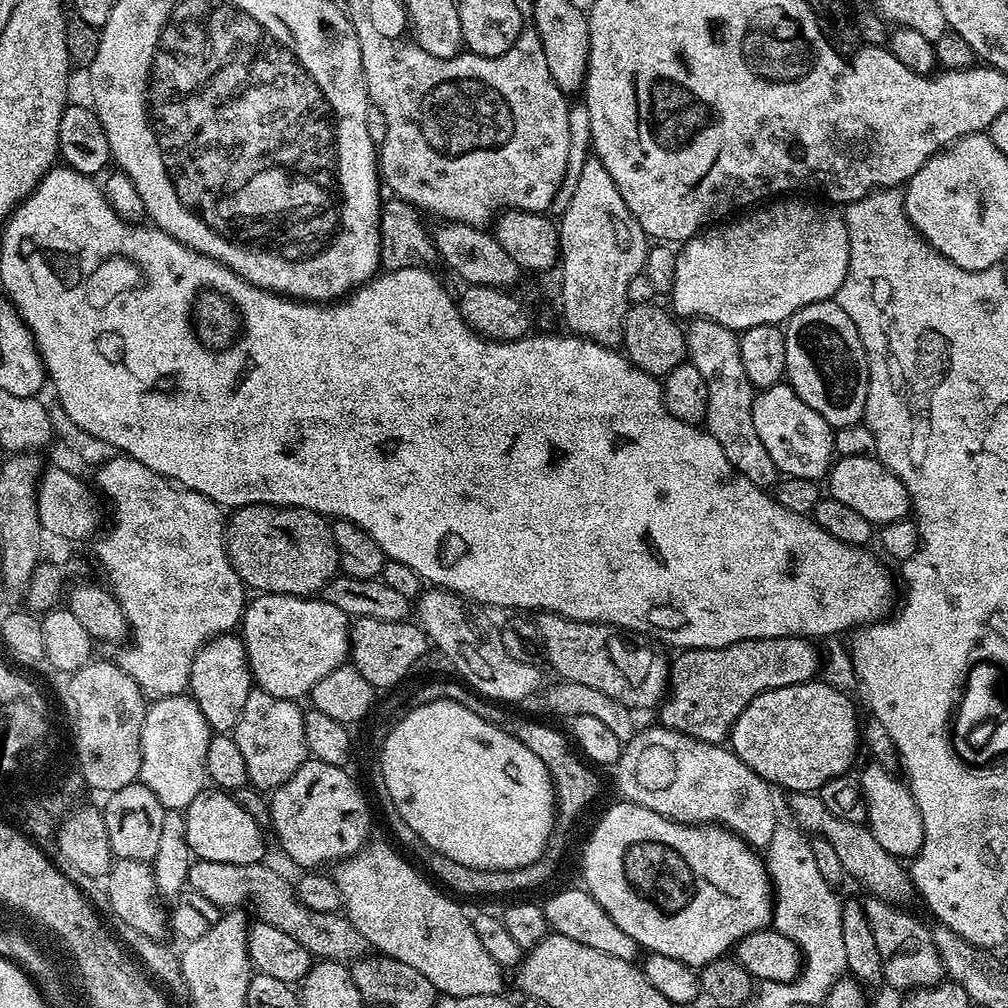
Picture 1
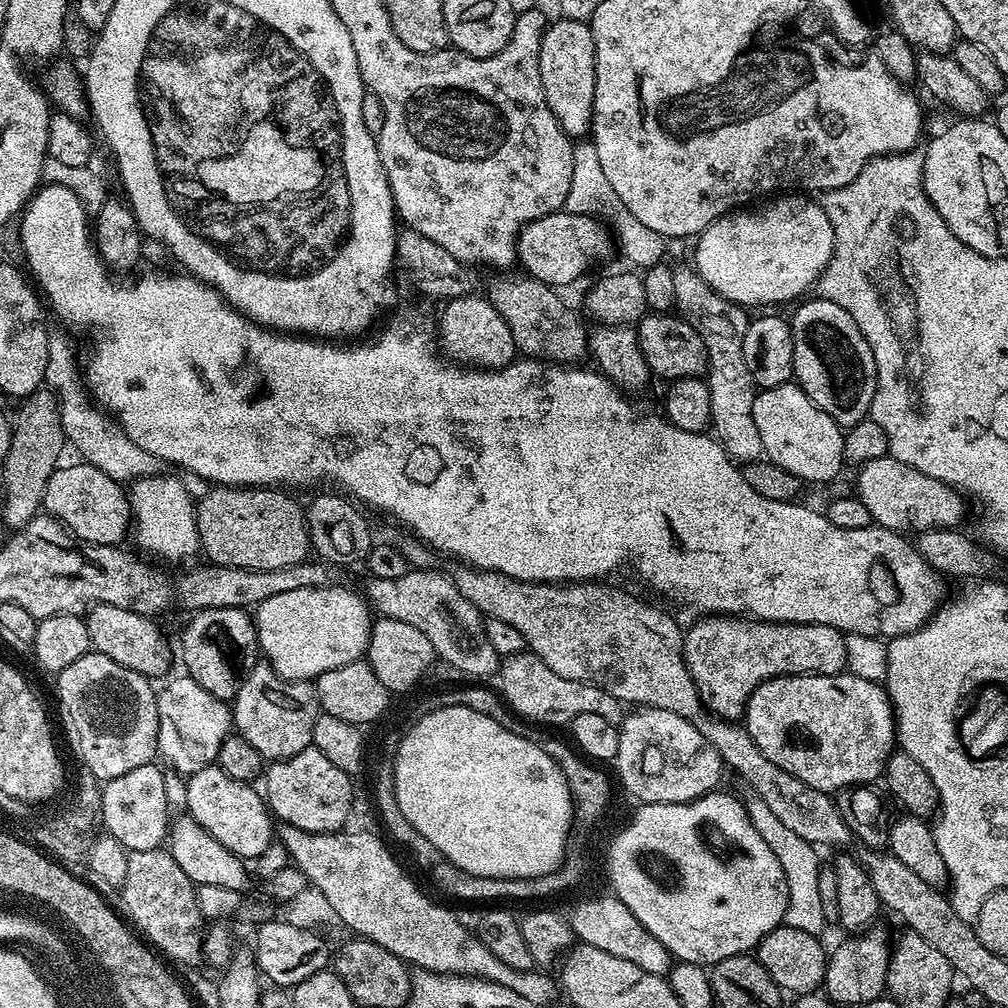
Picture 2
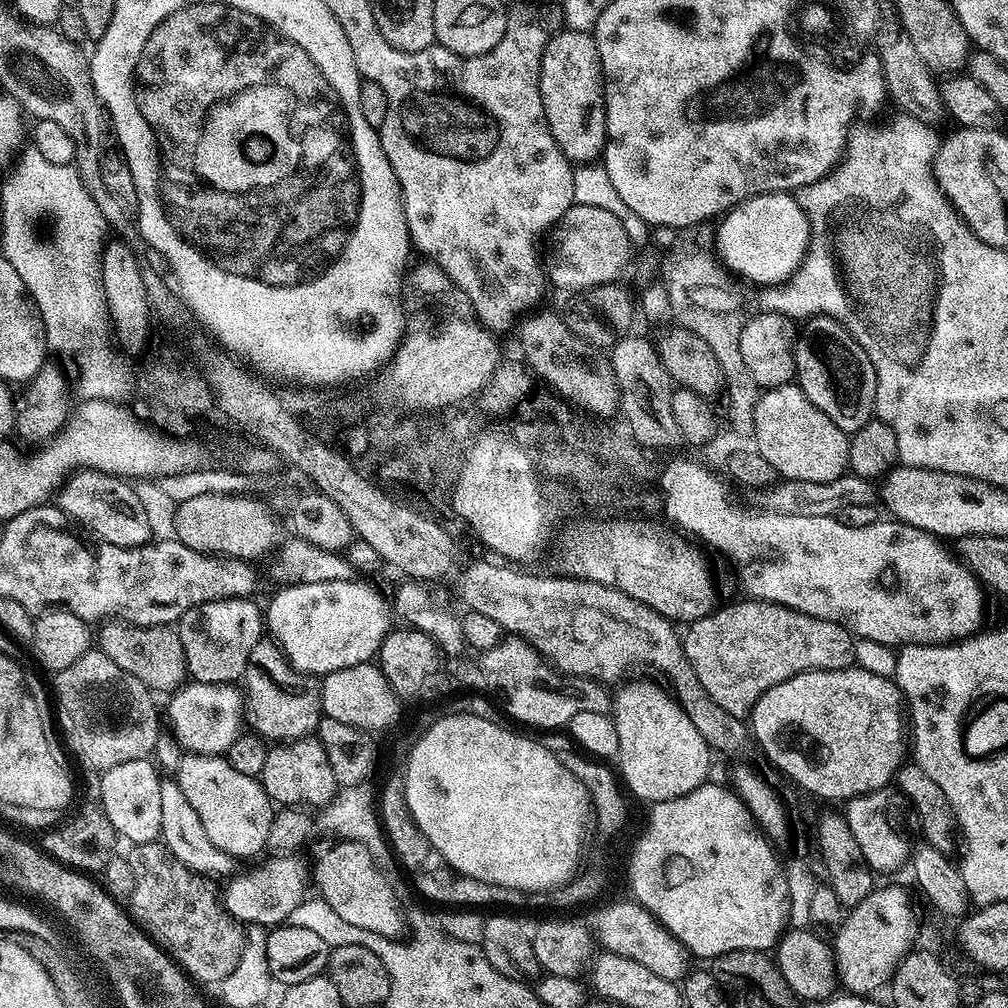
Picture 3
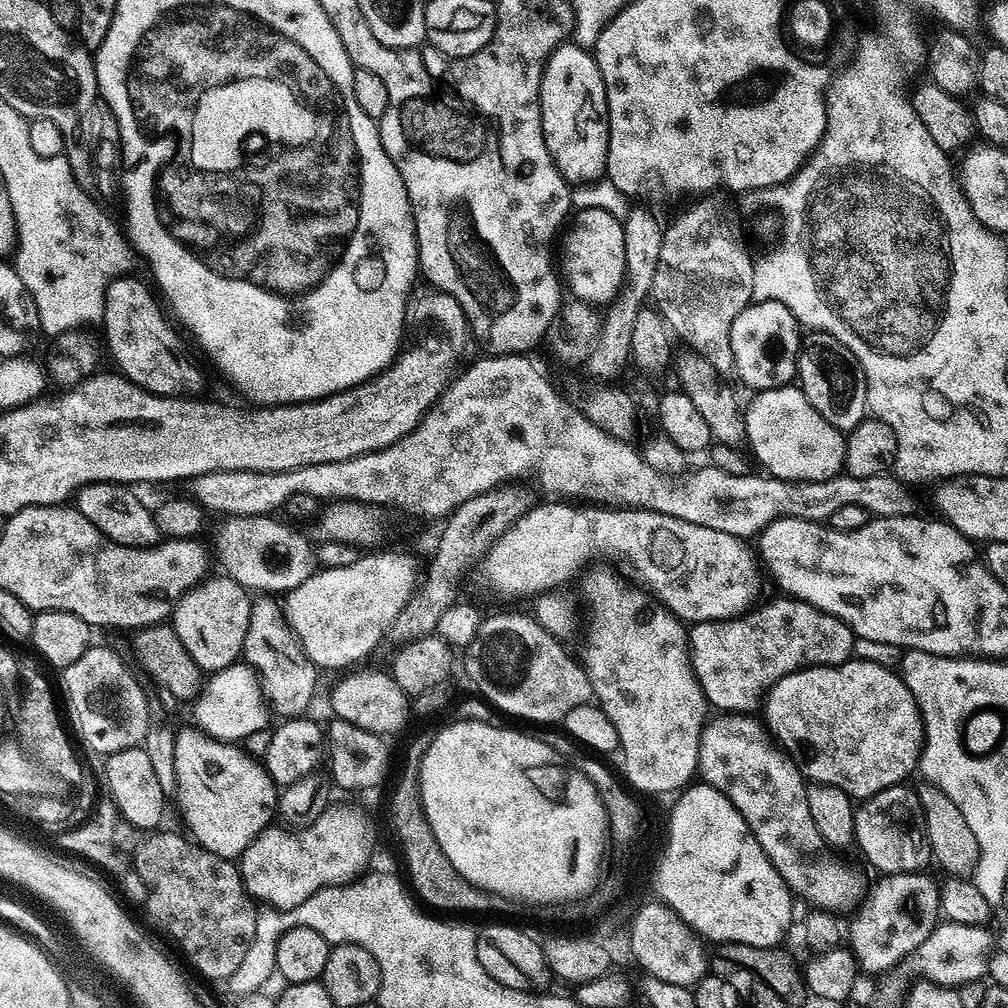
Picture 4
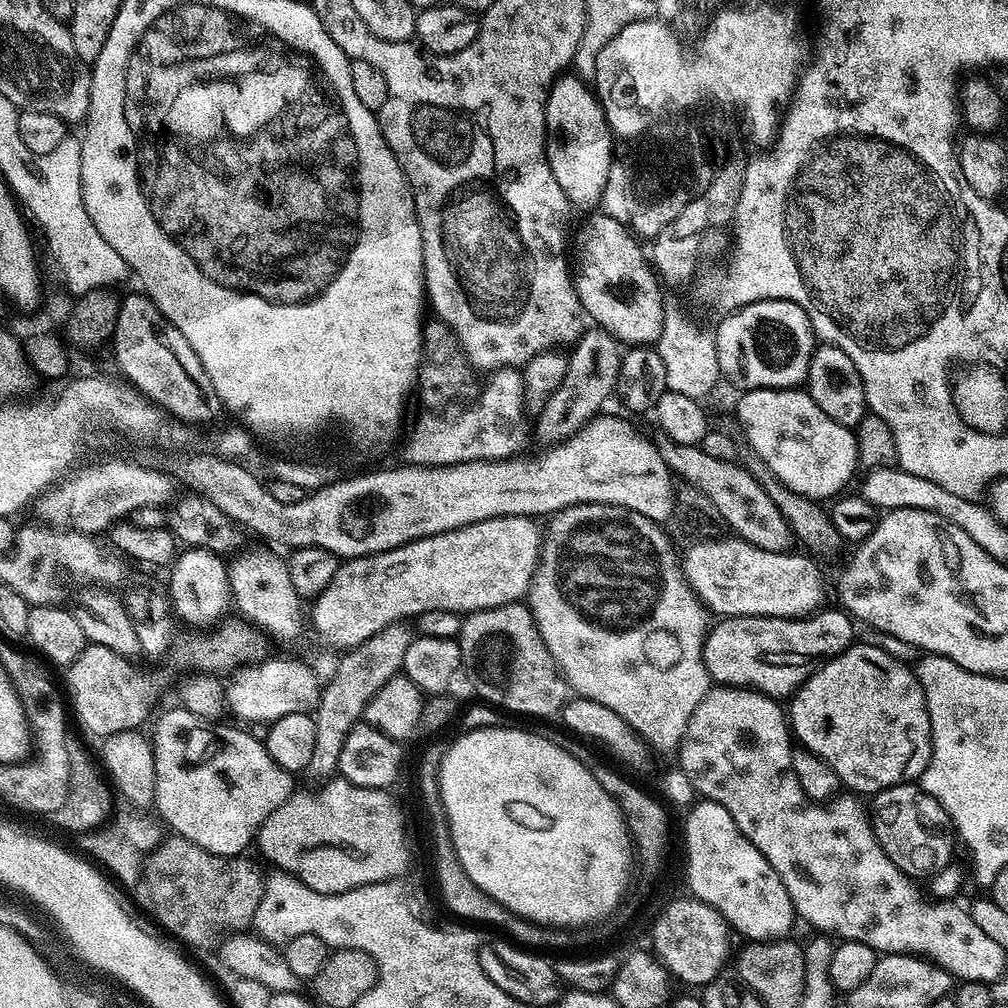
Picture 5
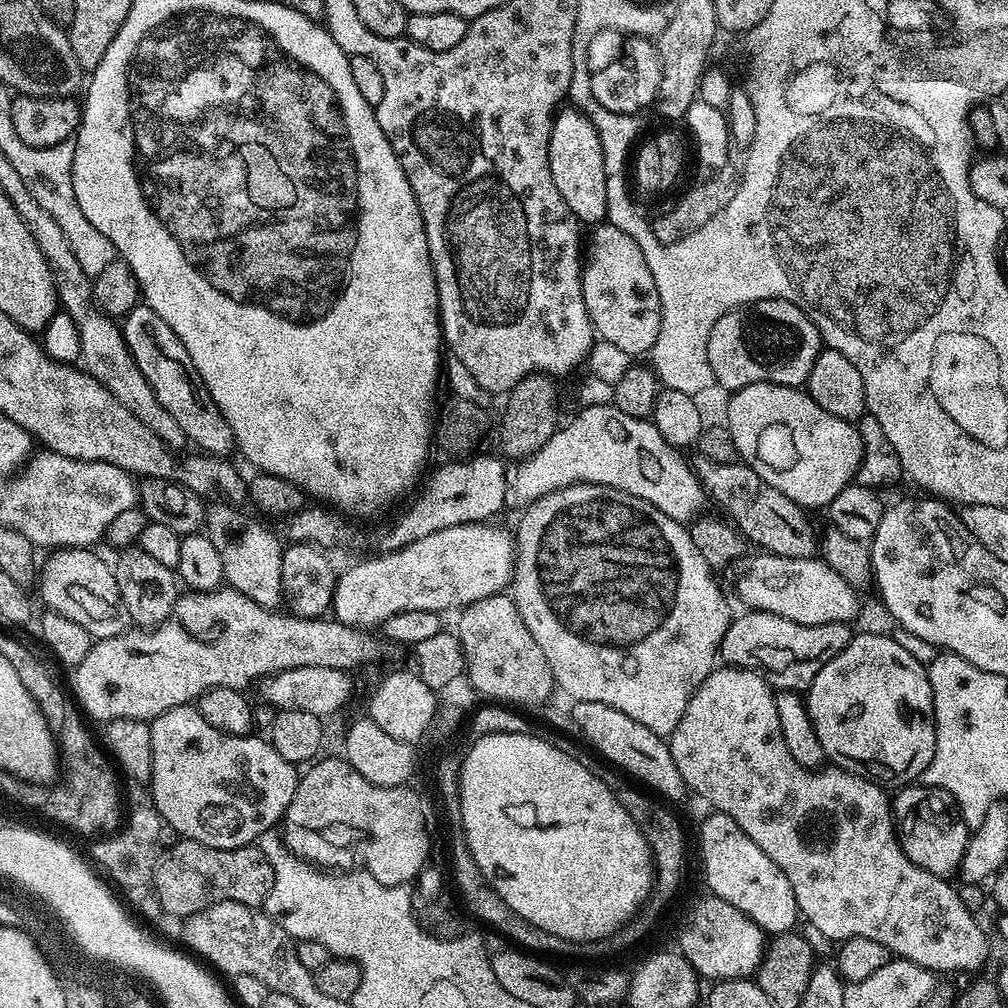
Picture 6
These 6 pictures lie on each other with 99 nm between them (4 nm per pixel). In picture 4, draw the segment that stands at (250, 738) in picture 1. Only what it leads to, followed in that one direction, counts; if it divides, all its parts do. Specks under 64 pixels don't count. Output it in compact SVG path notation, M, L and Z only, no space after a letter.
M260 594L253 599L242 656L250 667L256 669L265 699L275 711L277 708L281 712L281 717L300 718L307 713L304 711L308 703L316 696L318 669L292 632L279 599L268 594Z

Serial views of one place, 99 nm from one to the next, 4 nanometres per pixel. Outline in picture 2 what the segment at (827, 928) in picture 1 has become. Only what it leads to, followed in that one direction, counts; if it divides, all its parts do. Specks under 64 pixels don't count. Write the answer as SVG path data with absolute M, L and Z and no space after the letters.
M754 794L749 795L746 806L754 830L758 830L758 834L762 834L762 838L766 840L766 846L770 846L770 850L774 850L774 854L782 866L782 874L786 874L788 905L786 906L784 923L813 934L823 933L826 921L822 914L822 898L818 894L818 874L822 867L822 861L816 857L817 849L810 842L806 842L806 838L798 838L798 834L791 832L780 819L774 818L771 810L765 810L766 802L762 802L762 798L758 798Z

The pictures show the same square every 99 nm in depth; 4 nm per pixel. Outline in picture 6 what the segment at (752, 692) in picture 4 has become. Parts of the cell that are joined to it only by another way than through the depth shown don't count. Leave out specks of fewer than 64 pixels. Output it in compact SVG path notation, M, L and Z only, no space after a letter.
M748 610L745 613L745 616L740 616L737 620L735 617L729 623L720 642L719 659L733 668L752 668L753 665L761 664L756 666L765 673L773 672L780 676L784 683L781 685L788 690L807 689L818 670L822 670L826 662L834 659L852 641L854 635L848 624L806 626L769 612Z

